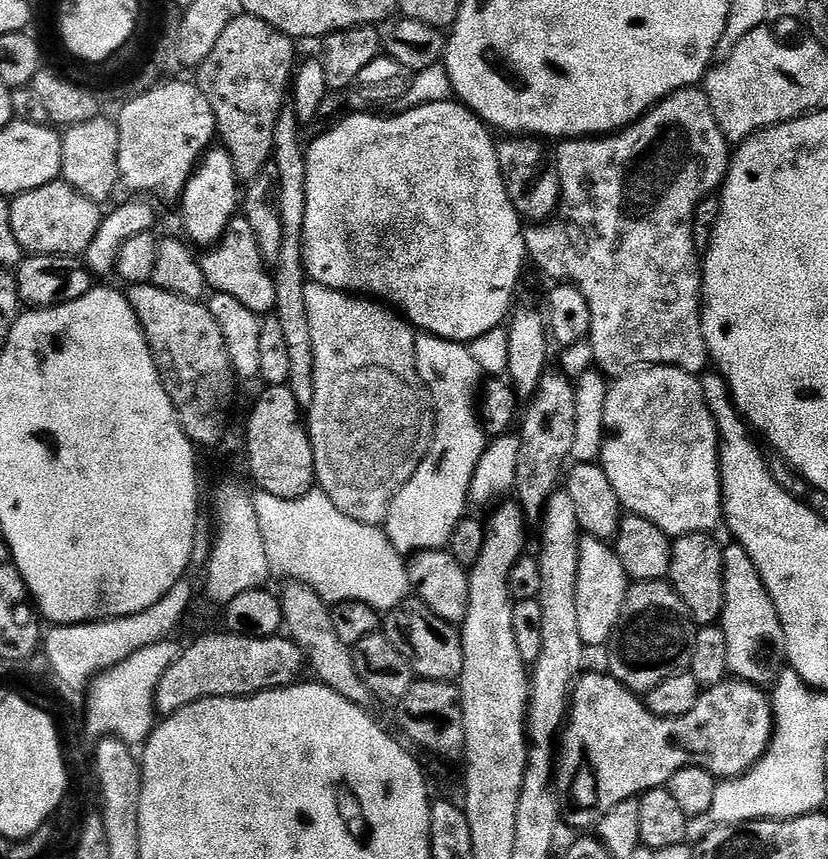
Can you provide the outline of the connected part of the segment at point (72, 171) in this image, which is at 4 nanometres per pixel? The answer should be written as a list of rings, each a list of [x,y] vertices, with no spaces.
[[[97,118],[90,122],[73,124],[63,129],[61,177],[78,194],[90,198],[94,203],[104,206],[112,195],[117,195],[120,187],[118,174],[118,130],[110,119]]]

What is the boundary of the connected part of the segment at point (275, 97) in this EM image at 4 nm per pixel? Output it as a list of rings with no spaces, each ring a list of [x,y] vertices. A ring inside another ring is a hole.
[[[241,14],[234,18],[234,22],[230,22],[230,26],[226,26],[226,30],[222,30],[222,38],[218,38],[218,42],[214,45],[214,50],[210,50],[210,55],[206,57],[206,62],[202,62],[200,67],[195,69],[194,76],[196,77],[194,77],[194,83],[196,87],[202,90],[202,94],[206,94],[206,102],[210,102],[210,110],[214,110],[219,143],[230,154],[230,162],[234,164],[236,175],[241,181],[251,182],[255,176],[259,176],[261,172],[269,167],[270,161],[272,160],[274,126],[278,122],[278,114],[284,109],[286,101],[289,99],[294,69],[298,64],[295,47],[297,48],[297,45],[294,43],[292,37],[282,34],[274,26],[262,22],[262,18],[254,18],[247,14]]]

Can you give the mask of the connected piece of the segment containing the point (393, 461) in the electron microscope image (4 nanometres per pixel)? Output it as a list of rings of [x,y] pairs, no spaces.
[[[311,282],[305,286],[305,294],[306,311],[309,314],[311,341],[314,348],[313,404],[306,408],[306,427],[310,446],[314,450],[316,482],[319,491],[325,492],[330,498],[330,502],[334,502],[334,506],[338,506],[338,510],[342,514],[346,514],[346,518],[354,518],[354,522],[380,526],[388,517],[390,502],[396,497],[398,490],[402,490],[402,486],[406,486],[406,482],[410,482],[410,478],[414,478],[414,470],[418,470],[422,458],[426,458],[436,429],[436,409],[432,407],[432,393],[429,385],[422,382],[416,365],[417,333],[403,316],[375,299],[357,298],[347,292],[339,292]]]

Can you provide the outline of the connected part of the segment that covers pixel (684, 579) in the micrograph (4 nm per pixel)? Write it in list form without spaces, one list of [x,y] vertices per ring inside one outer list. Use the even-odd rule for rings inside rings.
[[[695,532],[672,540],[672,561],[667,579],[700,626],[716,624],[724,612],[724,549],[721,541],[714,537],[706,532]]]

